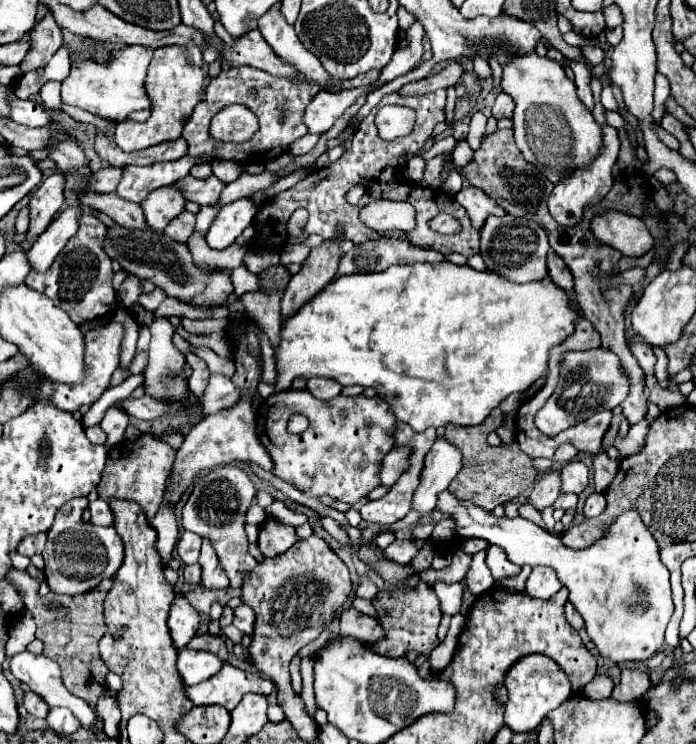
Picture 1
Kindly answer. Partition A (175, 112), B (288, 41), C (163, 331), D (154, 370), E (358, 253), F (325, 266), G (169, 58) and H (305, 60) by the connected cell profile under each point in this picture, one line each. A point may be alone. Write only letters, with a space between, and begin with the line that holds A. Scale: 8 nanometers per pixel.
A G
B H
C D
E
F

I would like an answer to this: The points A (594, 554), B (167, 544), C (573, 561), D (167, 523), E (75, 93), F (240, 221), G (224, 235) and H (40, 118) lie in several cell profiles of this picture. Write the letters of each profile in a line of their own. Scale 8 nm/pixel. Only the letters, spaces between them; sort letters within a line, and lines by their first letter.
A C
B D
E
F G
H

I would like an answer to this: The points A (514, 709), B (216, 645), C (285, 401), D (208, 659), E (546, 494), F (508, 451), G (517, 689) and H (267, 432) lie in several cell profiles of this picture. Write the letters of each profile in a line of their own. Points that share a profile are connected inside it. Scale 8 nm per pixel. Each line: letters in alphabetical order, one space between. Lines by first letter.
A G
B
C H
D
E
F

